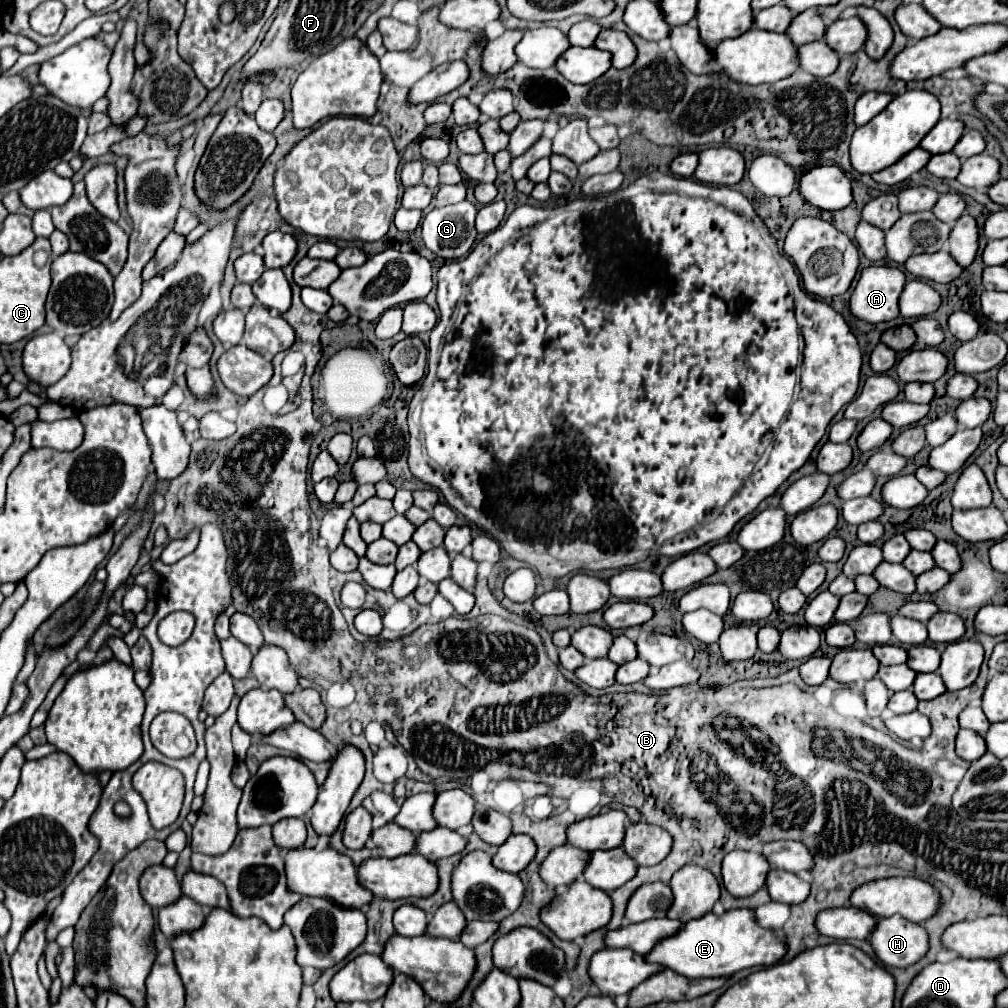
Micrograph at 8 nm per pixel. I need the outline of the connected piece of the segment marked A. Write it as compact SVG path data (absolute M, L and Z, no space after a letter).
M891 266L863 268L851 296L851 312L859 320L877 324L899 316L899 294L905 286L905 274Z

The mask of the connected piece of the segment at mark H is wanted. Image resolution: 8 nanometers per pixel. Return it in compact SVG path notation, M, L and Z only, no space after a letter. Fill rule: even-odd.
M901 916L881 918L869 934L869 942L873 946L875 956L885 966L911 966L921 956L925 956L927 932L921 924L913 924Z

